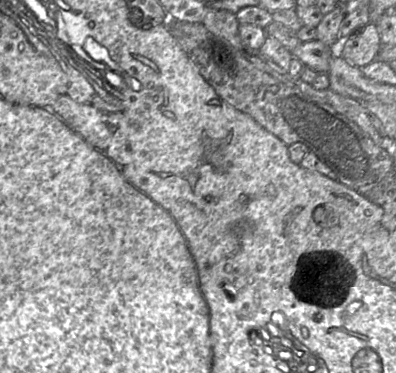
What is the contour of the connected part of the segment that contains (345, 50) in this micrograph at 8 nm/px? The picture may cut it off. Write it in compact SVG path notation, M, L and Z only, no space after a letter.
M370 22L348 35L339 45L339 54L353 66L362 68L377 58L380 47L377 25Z

